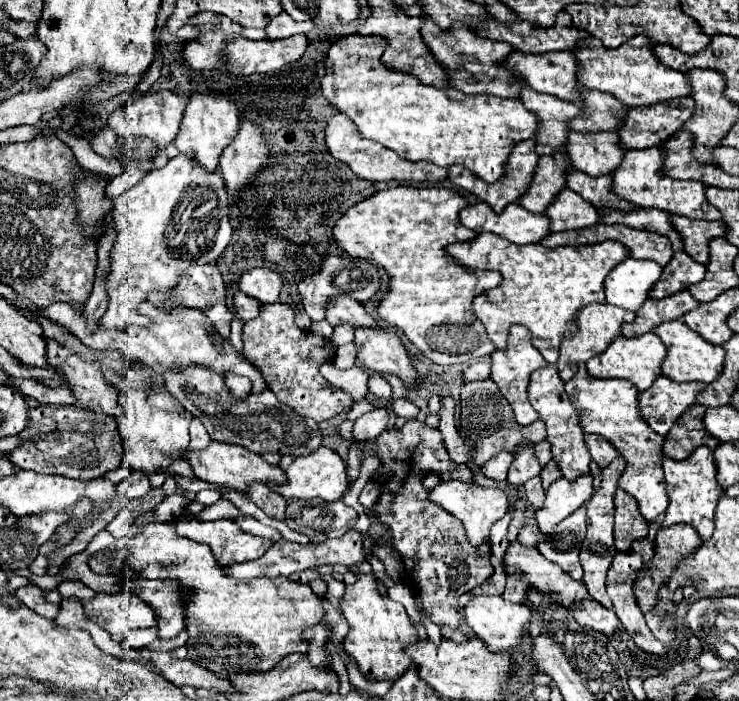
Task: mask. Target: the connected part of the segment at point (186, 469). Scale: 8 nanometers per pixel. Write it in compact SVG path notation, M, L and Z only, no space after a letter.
M181 458L180 460L174 462L174 463L179 463L179 464L172 463L169 466L167 466L166 468L159 468L158 472L161 473L164 471L168 471L168 472L177 473L177 474L187 477L189 479L196 479L195 474L193 474L192 468L185 461L186 461L185 459Z

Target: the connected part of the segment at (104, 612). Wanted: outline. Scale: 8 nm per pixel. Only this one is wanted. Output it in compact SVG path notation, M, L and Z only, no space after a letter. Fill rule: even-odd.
M129 592L97 594L91 602L85 602L85 616L97 622L111 634L115 642L123 642L125 634L133 628L157 626L157 618L141 598Z

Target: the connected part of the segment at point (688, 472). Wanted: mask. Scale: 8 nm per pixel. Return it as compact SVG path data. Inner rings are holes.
M699 446L689 458L677 462L671 458L663 456L663 470L665 470L665 488L667 488L667 496L669 496L669 508L665 512L665 520L663 526L671 526L671 524L691 524L699 536L703 538L703 542L707 542L713 534L713 518L715 518L715 506L717 506L717 498L721 498L723 490L721 486L717 486L717 466L713 466L713 452L707 446Z

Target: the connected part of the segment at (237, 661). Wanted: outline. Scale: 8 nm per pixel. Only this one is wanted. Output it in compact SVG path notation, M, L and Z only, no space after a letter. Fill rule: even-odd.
M151 522L141 534L129 540L127 548L109 550L113 574L127 562L133 562L141 578L179 580L191 588L185 602L191 660L215 674L273 670L285 656L307 652L309 640L303 638L303 630L323 622L325 616L321 600L307 584L289 578L253 578L248 582L229 578L215 562L209 546L177 536L175 526L169 522Z

